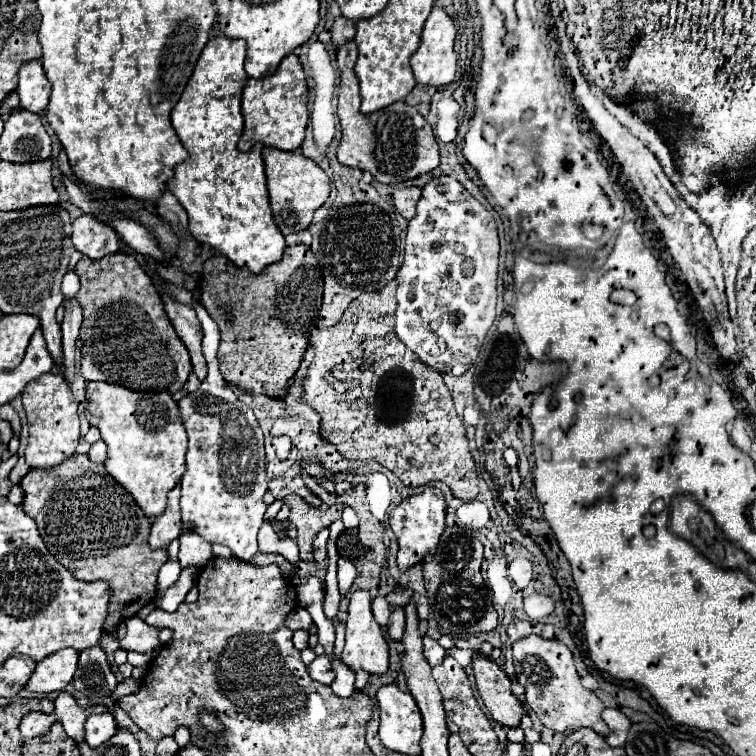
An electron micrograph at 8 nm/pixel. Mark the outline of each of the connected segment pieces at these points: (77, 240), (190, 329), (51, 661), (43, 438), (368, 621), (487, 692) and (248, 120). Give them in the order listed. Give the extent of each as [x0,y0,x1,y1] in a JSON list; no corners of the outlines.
[[72,214,122,260],[162,294,208,382],[26,648,78,694],[22,372,80,468],[342,590,388,674],[474,656,526,728],[240,54,308,152]]

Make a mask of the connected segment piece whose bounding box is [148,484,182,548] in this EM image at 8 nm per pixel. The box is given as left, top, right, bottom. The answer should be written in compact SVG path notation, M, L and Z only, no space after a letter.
M180 484L168 492L168 506L162 516L158 516L152 522L152 532L150 532L150 546L152 548L164 548L168 546L174 538L180 536Z

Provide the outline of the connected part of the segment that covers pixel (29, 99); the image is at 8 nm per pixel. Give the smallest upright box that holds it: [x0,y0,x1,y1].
[16,60,52,114]

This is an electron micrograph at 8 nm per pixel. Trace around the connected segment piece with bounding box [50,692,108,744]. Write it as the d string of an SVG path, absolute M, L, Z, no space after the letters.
M60 692L56 698L56 710L50 714L54 718L54 722L60 722L66 730L66 734L76 740L78 744L84 742L84 722L90 714L100 714L106 712L106 706L90 706L90 708L82 708L76 704L74 696L68 692Z

